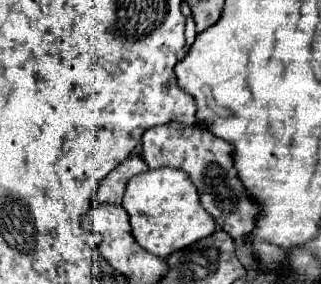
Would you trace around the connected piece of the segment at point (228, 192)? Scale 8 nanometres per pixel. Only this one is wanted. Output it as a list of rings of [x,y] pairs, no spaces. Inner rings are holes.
[[[169,123],[169,125],[159,125],[149,129],[143,135],[141,143],[141,159],[149,165],[149,169],[159,169],[159,167],[175,167],[183,169],[193,185],[199,191],[201,205],[211,213],[215,223],[227,231],[235,243],[243,245],[247,235],[255,227],[255,219],[259,213],[257,203],[251,199],[247,193],[245,185],[241,183],[235,163],[233,163],[233,147],[231,143],[215,137],[209,133],[203,125],[179,125],[179,123]]]

